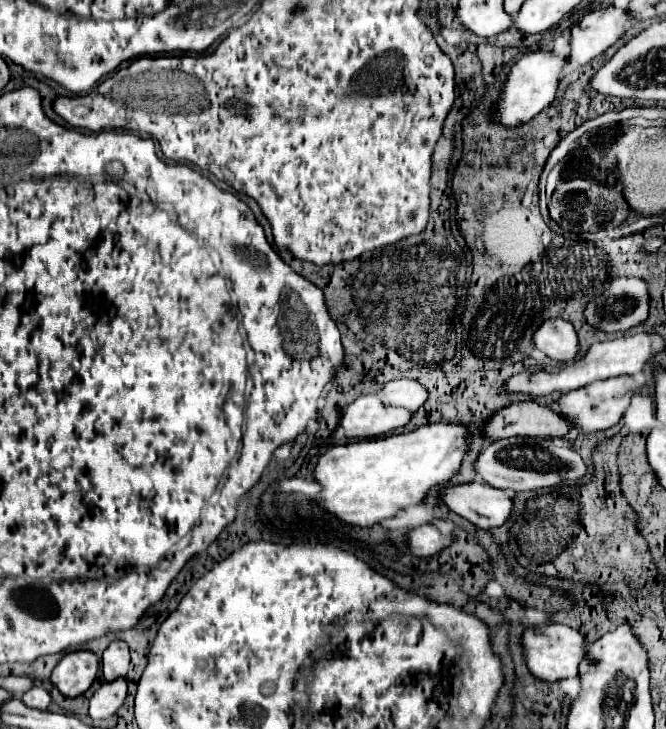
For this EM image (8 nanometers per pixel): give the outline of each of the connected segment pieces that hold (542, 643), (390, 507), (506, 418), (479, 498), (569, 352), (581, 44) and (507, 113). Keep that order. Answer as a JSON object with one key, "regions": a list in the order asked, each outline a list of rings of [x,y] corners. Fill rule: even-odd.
{"regions":[[[[549,623],[539,629],[525,629],[523,647],[525,647],[525,663],[529,671],[543,681],[561,681],[567,677],[577,677],[579,663],[585,661],[587,657],[585,637],[579,631],[559,623]]],[[[431,423],[423,425],[415,431],[401,435],[387,435],[383,439],[363,439],[347,445],[331,447],[325,455],[319,457],[315,467],[315,479],[321,485],[319,505],[329,513],[337,515],[345,523],[371,527],[383,519],[391,519],[399,509],[407,509],[413,505],[421,505],[429,491],[435,487],[445,487],[461,469],[461,461],[469,451],[471,429],[463,423]]],[[[533,401],[511,403],[497,411],[485,425],[485,437],[491,441],[505,437],[553,437],[563,439],[571,423],[557,411]]],[[[469,483],[449,487],[441,493],[451,511],[469,519],[481,529],[493,529],[505,525],[513,511],[513,495],[495,489],[487,483]]],[[[549,319],[535,333],[535,347],[559,363],[569,363],[579,353],[575,327],[565,319]]],[[[603,7],[591,9],[571,35],[571,65],[585,65],[591,59],[603,55],[611,45],[625,37],[627,25],[633,21],[633,15],[627,9]]],[[[551,51],[525,53],[509,71],[501,99],[493,109],[493,119],[505,127],[517,127],[531,121],[537,113],[541,113],[553,103],[557,85],[561,81],[561,71],[565,65],[567,65],[567,55],[555,55]]]]}

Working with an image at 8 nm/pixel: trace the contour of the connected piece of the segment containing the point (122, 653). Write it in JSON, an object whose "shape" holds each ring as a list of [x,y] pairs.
{"shape":[[[113,641],[103,653],[103,675],[105,681],[113,681],[125,677],[129,671],[129,647],[125,641]]]}

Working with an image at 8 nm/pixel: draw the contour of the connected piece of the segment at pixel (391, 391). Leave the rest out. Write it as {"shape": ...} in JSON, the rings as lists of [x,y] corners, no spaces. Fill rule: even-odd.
{"shape":[[[397,379],[397,381],[389,381],[383,387],[381,399],[389,405],[417,411],[429,399],[429,393],[427,393],[427,387],[423,387],[413,379]]]}

